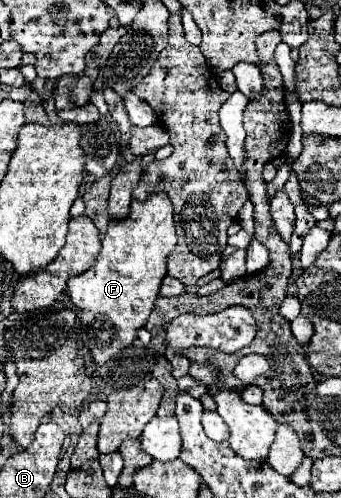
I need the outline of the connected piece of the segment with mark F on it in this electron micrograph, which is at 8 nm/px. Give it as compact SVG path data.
M166 192L150 194L144 202L132 198L130 214L122 220L110 220L108 230L102 238L102 250L96 258L96 264L88 268L84 274L78 274L68 280L68 294L74 302L80 320L82 320L82 342L92 352L96 364L108 362L122 348L130 346L136 338L138 328L142 328L150 316L150 310L158 298L160 282L166 276L166 258L176 246L174 218L172 218L172 202Z

